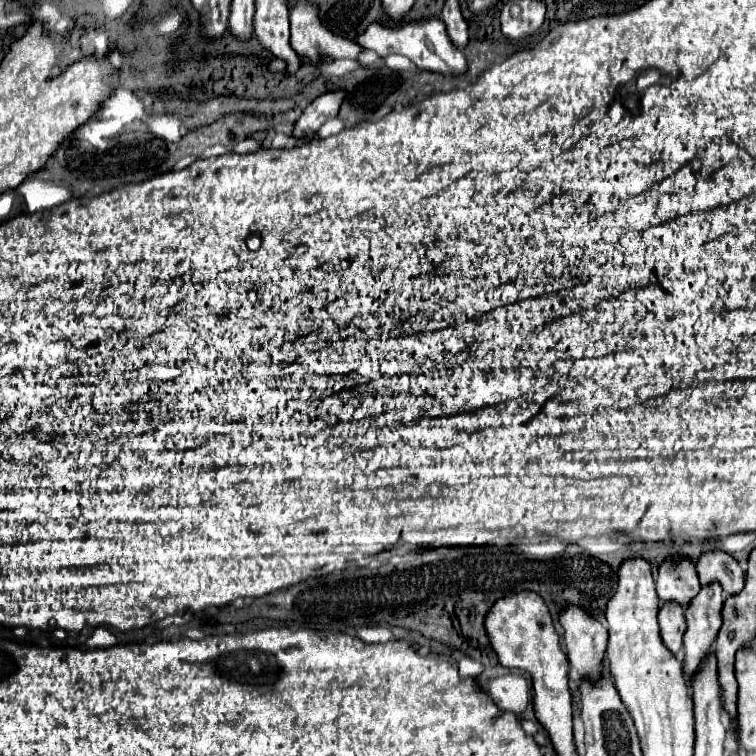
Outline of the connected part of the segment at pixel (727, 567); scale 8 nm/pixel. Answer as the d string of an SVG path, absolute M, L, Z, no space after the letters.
M723 551L703 553L697 561L697 575L701 585L719 583L725 595L735 595L745 585L745 569Z

